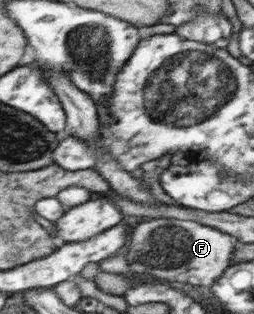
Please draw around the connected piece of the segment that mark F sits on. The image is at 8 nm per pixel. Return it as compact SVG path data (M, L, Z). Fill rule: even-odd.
M161 217L136 224L124 243L122 255L128 268L141 278L146 276L186 286L210 286L231 266L231 252L237 243L233 236L208 225Z

